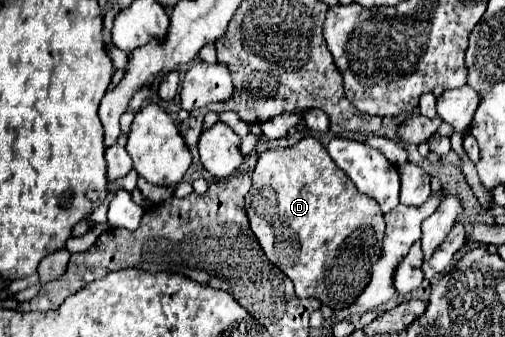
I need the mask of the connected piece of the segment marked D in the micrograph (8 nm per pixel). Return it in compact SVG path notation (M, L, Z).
M306 136L296 146L260 154L252 172L252 188L246 194L246 212L264 254L294 282L298 298L318 298L338 312L350 306L370 282L372 266L378 260L380 242L384 238L386 224L382 210L374 200L352 186L350 178L334 166L326 148L316 138Z

